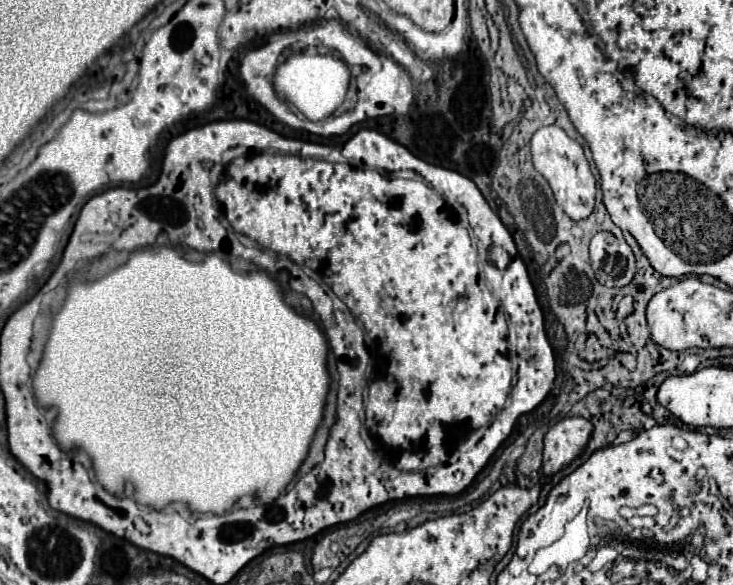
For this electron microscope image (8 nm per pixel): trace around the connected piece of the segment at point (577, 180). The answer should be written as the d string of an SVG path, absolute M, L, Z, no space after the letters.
M548 125L548 127L540 127L532 135L530 151L532 151L534 169L548 181L554 193L554 199L562 207L562 211L574 221L586 219L594 209L596 179L590 171L590 165L584 157L582 147L574 139L570 139L558 125Z

